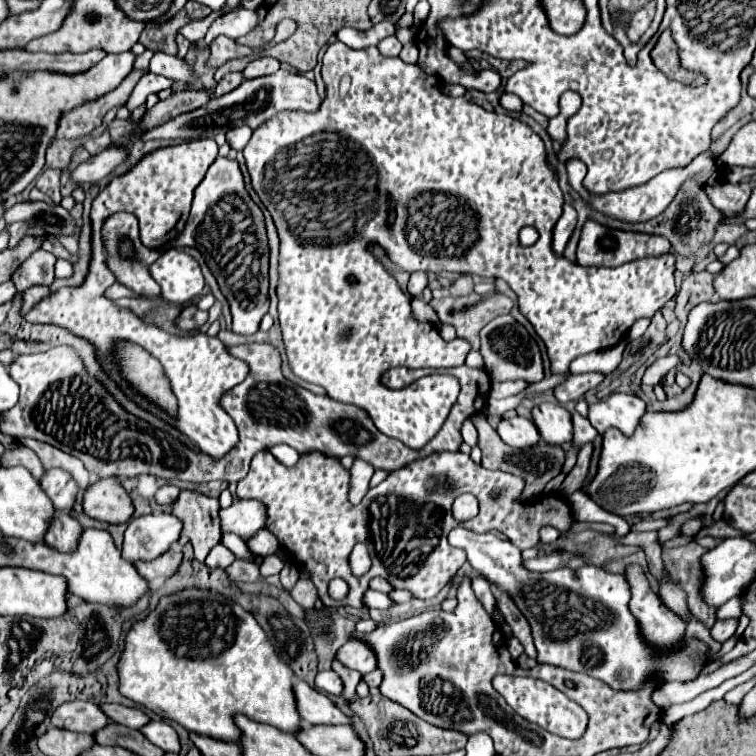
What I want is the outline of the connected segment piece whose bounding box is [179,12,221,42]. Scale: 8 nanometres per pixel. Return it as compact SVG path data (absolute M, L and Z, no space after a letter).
M211 12L211 14L204 19L189 22L179 30L179 33L190 42L197 42L204 38L210 25L220 16L221 13L219 12Z

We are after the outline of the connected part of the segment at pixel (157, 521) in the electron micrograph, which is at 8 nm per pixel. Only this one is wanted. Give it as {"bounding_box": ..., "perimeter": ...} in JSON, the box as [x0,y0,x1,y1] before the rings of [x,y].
{"bounding_box":[123,513,181,563],"perimeter":[[[151,513],[133,519],[125,531],[123,559],[135,563],[159,557],[179,539],[181,527],[181,521],[171,513]]]}

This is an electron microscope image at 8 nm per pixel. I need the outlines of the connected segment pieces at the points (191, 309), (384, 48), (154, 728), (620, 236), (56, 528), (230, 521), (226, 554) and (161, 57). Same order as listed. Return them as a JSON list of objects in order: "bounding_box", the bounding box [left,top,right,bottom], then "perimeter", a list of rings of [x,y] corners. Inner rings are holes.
[{"bounding_box":[177,305,207,331],"perimeter":[[[189,305],[189,307],[185,307],[185,311],[181,311],[181,315],[177,319],[177,325],[183,331],[198,331],[207,319],[207,311],[199,310],[197,305]]]},{"bounding_box":[377,35,403,57],"perimeter":[[[391,35],[391,37],[385,37],[377,47],[379,47],[379,51],[381,51],[383,57],[397,57],[403,45],[399,43],[399,39],[395,35]]]},{"bounding_box":[141,721,181,753],"perimeter":[[[151,721],[149,725],[145,725],[141,729],[141,733],[145,733],[153,745],[161,747],[167,753],[179,753],[181,751],[177,731],[165,721]]]},{"bounding_box":[577,221,671,267],"perimeter":[[[587,221],[581,233],[581,241],[577,247],[577,263],[579,265],[597,265],[597,267],[619,267],[643,257],[663,257],[671,249],[669,241],[659,235],[645,235],[645,233],[623,233],[615,229],[607,229],[595,221]]]},{"bounding_box":[45,513,83,553],"perimeter":[[[57,513],[55,521],[51,521],[51,529],[47,531],[45,543],[61,553],[73,553],[79,537],[83,533],[83,527],[69,515],[69,513]]]},{"bounding_box":[219,499,267,543],"perimeter":[[[237,499],[231,507],[221,509],[219,517],[223,533],[235,533],[249,543],[249,539],[265,527],[267,509],[257,499]]]},{"bounding_box":[205,543,235,569],"perimeter":[[[222,543],[215,545],[215,547],[209,551],[207,559],[205,559],[205,563],[207,563],[209,567],[221,567],[221,569],[227,569],[233,561],[235,561],[235,555]]]},{"bounding_box":[149,51,193,81],"perimeter":[[[153,51],[149,69],[151,69],[151,73],[165,75],[173,81],[191,81],[193,79],[193,69],[187,65],[185,59],[179,59],[175,55],[167,55],[163,51]]]}]

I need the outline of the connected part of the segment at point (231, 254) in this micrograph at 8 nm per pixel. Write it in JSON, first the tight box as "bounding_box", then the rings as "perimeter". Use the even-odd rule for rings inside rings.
{"bounding_box":[177,157,269,335],"perimeter":[[[217,157],[211,163],[205,179],[195,189],[191,215],[177,245],[197,247],[203,253],[205,263],[231,305],[233,331],[253,335],[269,309],[269,239],[263,211],[249,197],[235,159]]]}

